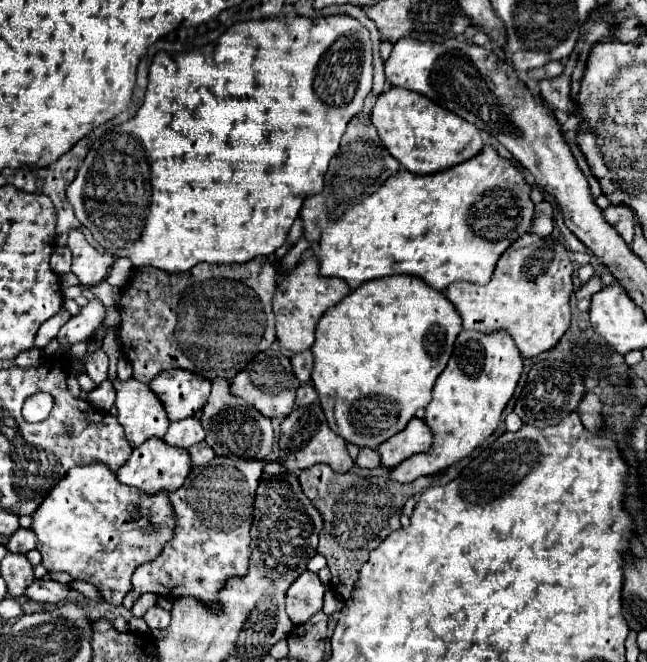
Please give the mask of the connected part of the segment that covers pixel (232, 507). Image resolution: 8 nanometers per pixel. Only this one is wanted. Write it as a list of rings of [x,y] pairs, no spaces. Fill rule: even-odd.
[[[214,458],[208,466],[192,468],[188,480],[174,496],[170,504],[176,514],[174,540],[164,546],[162,554],[142,564],[132,576],[132,590],[124,598],[124,608],[132,608],[132,602],[144,594],[154,592],[166,598],[196,598],[212,612],[220,612],[222,604],[218,592],[230,578],[242,578],[248,574],[250,562],[250,526],[254,520],[254,498],[262,478],[264,464],[258,460],[226,460]]]

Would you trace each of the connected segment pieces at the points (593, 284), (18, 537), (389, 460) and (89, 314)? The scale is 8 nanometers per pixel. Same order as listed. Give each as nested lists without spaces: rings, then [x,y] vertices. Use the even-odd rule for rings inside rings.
[[[594,276],[594,278],[590,278],[590,280],[576,292],[576,306],[578,306],[578,310],[588,310],[590,300],[592,300],[592,296],[594,296],[598,290],[602,290],[602,282],[600,282],[598,276]]]
[[[20,528],[18,532],[14,532],[6,544],[6,548],[10,552],[16,552],[16,554],[28,554],[30,550],[36,548],[36,536],[30,532],[30,530],[24,530]]]
[[[410,420],[410,424],[398,432],[398,436],[392,436],[390,440],[386,440],[384,444],[378,446],[378,454],[382,456],[382,466],[392,470],[396,468],[402,460],[426,452],[432,446],[432,436],[430,436],[430,428],[426,428],[424,420]]]
[[[98,298],[90,300],[76,318],[70,318],[60,328],[60,332],[56,334],[56,340],[60,344],[76,344],[76,342],[86,340],[100,326],[104,312],[106,312],[106,308]]]

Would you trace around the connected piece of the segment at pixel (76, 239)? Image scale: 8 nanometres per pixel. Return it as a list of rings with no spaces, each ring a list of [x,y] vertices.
[[[70,230],[68,248],[72,250],[72,272],[78,276],[80,284],[94,286],[106,278],[114,258],[110,254],[98,254],[80,230]]]

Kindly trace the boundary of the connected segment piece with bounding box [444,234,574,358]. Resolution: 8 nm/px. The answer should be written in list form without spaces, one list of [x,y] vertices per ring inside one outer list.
[[[524,234],[506,248],[486,286],[454,282],[444,294],[458,310],[464,330],[486,334],[502,330],[512,336],[522,358],[534,358],[552,350],[570,326],[572,270],[572,262],[558,260],[544,238]]]

